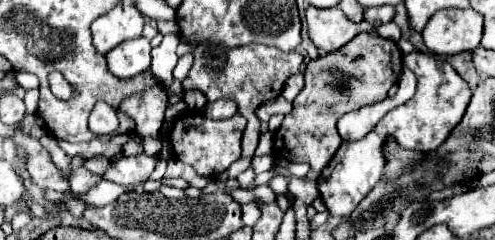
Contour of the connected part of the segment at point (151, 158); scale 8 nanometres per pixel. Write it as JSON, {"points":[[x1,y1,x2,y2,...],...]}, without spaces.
{"points":[[138,155,138,157,120,157,116,161,110,161,108,169,104,171,104,179,120,183,120,185,132,185,142,179,146,179,158,165,160,155]]}

